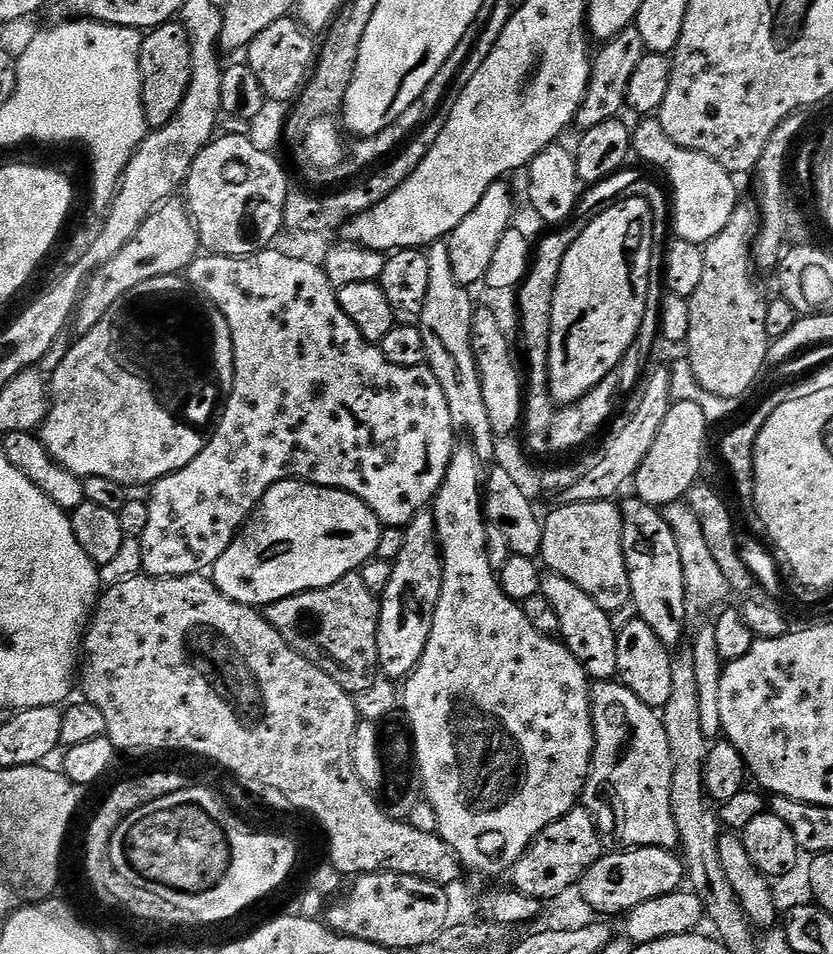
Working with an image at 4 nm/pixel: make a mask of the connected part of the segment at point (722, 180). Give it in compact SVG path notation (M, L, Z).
M644 118L639 121L640 125L634 128L634 152L638 157L652 156L652 160L658 167L664 168L668 180L672 183L670 187L670 203L674 209L672 214L671 227L679 239L691 244L708 244L715 236L722 234L726 222L730 222L730 214L734 214L738 197L736 197L736 184L733 173L728 172L714 158L706 158L706 154L679 148L674 142L668 140L668 136L662 130L659 119Z

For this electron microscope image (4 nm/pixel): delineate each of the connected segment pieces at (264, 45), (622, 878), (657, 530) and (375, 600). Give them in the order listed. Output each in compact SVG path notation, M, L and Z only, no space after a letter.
M287 15L266 26L262 34L258 34L248 43L247 66L254 70L254 78L258 78L267 99L289 103L300 95L318 56L317 45L312 45L311 39L313 37L299 19Z
M630 848L612 851L616 852L610 853L609 856L608 853L601 855L600 860L594 862L590 870L586 870L579 883L583 898L597 914L605 912L608 916L619 917L621 914L627 914L634 906L642 906L642 902L650 902L650 898L662 898L662 894L681 891L683 884L680 883L683 880L685 883L686 880L686 864L675 851L667 848Z
M629 498L619 505L620 517L624 523L622 542L626 570L630 574L631 607L636 607L635 615L669 650L676 650L684 636L690 609L686 598L686 582L682 570L682 554L678 554L678 542L674 530L666 522L663 511L635 498Z
M358 572L344 575L329 587L315 588L309 592L299 592L293 596L282 598L278 602L267 605L263 609L265 618L286 638L286 642L302 658L306 658L314 666L318 666L334 682L342 686L342 690L357 693L370 690L374 682L381 675L380 655L378 654L378 626L380 625L380 602L379 597L366 589L366 582Z

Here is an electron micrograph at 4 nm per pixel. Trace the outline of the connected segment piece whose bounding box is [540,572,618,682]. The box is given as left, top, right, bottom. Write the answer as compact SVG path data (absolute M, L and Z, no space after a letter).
M548 572L540 577L540 595L550 598L554 611L558 614L558 622L562 626L559 639L568 647L570 654L578 658L585 674L593 681L616 680L618 670L618 646L616 645L617 625L612 625L613 617L586 590L578 590L574 582L562 578L558 574Z

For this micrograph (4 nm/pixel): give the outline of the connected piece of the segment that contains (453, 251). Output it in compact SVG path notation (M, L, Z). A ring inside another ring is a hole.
M497 182L486 190L482 202L458 222L458 226L446 238L450 250L450 262L454 266L456 276L465 286L480 284L486 270L490 270L490 262L494 258L494 250L498 250L498 242L513 227L512 224L512 192L507 183Z

